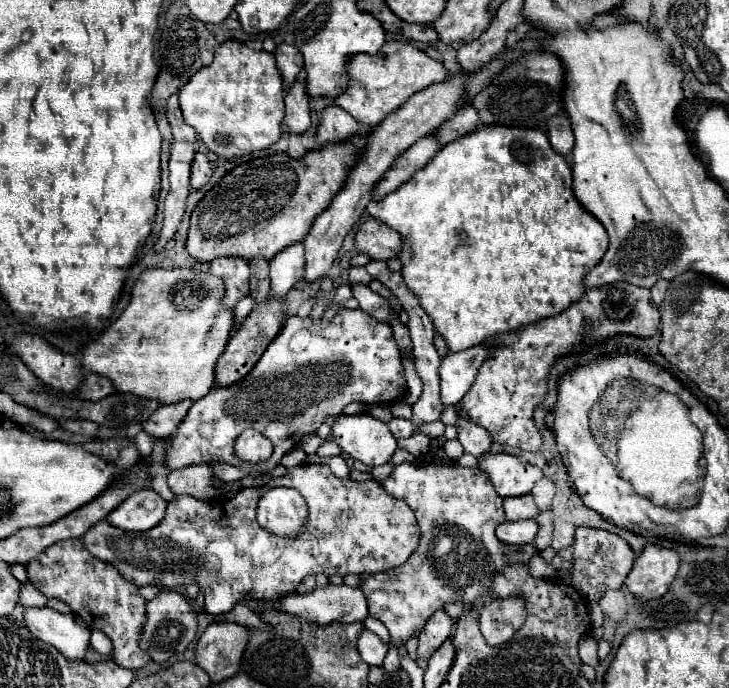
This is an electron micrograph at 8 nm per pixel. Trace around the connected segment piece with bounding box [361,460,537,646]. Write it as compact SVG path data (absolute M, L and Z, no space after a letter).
M423 460L395 466L395 472L381 486L391 496L409 504L421 528L419 548L403 566L363 576L361 588L369 604L369 614L387 626L391 644L405 644L409 634L421 630L433 612L441 610L445 602L455 600L463 600L467 606L479 610L481 632L491 646L507 642L525 622L525 602L521 598L483 602L485 588L491 584L495 572L521 560L527 564L537 550L531 544L509 548L495 536L495 528L505 522L505 512L503 498L497 496L489 476L479 468L463 468L459 464L439 466Z

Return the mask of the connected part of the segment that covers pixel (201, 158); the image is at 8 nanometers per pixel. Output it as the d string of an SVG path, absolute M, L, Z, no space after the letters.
M197 152L195 160L193 160L193 168L191 168L191 186L193 186L193 190L201 190L209 182L211 174L213 174L211 162L205 158L205 154Z

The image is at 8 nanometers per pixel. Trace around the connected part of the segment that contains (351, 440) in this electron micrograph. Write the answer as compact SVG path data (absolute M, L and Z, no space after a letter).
M369 414L339 416L333 424L333 434L345 454L371 468L387 464L397 450L397 440L387 424Z

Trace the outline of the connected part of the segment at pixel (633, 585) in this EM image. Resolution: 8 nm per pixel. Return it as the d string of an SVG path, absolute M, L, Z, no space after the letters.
M647 544L645 550L635 558L633 570L629 572L625 586L641 602L661 598L673 582L679 568L679 554L655 544Z

